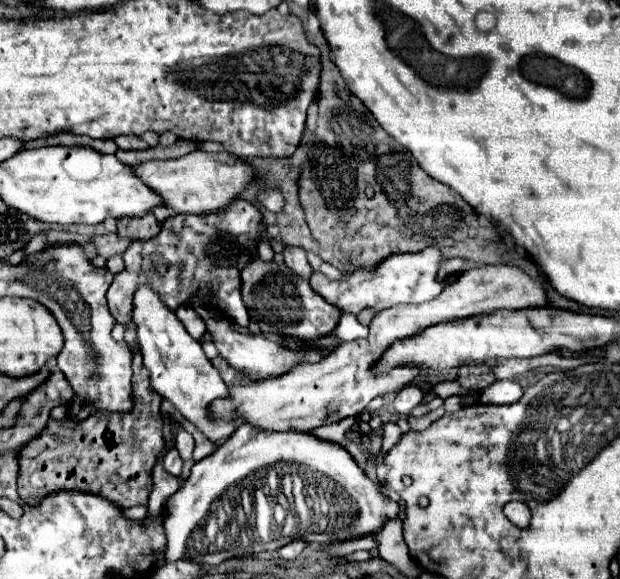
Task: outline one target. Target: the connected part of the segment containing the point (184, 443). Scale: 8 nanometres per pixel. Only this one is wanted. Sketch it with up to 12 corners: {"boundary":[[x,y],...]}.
{"boundary":[[185,430],[175,434],[175,446],[183,458],[187,478],[193,462],[195,442]]}

